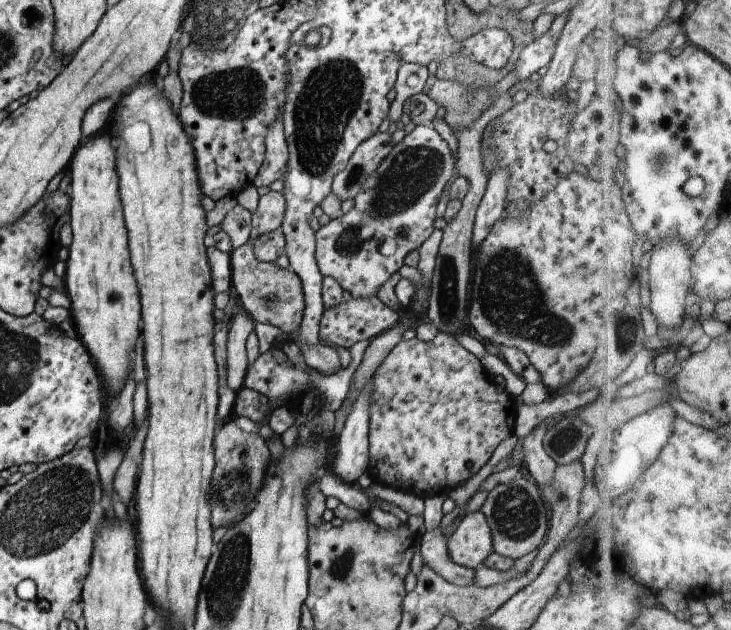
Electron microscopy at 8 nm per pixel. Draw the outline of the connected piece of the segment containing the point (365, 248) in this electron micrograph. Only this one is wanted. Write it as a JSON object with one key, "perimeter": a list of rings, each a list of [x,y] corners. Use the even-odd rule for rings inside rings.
{"perimeter":[[[418,125],[393,146],[392,152],[384,158],[374,174],[362,186],[362,192],[354,198],[354,208],[343,216],[332,219],[321,226],[314,234],[316,237],[316,264],[323,277],[332,277],[354,298],[378,296],[382,284],[404,266],[404,258],[412,250],[418,250],[434,232],[438,202],[444,186],[455,173],[455,160],[448,143],[440,137],[433,125]],[[394,240],[394,252],[382,254],[382,246]]]}

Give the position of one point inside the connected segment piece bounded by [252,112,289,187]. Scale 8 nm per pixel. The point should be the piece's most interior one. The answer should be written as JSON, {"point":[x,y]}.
{"point":[275,163]}

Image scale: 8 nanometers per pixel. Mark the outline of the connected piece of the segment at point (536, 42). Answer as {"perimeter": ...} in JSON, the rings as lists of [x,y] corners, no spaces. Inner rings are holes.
{"perimeter":[[[548,32],[528,43],[518,57],[514,68],[518,82],[529,79],[534,72],[550,64],[556,43],[555,38],[552,38]]]}

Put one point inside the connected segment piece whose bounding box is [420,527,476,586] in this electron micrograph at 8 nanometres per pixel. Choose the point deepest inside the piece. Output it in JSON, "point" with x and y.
{"point":[433,548]}

